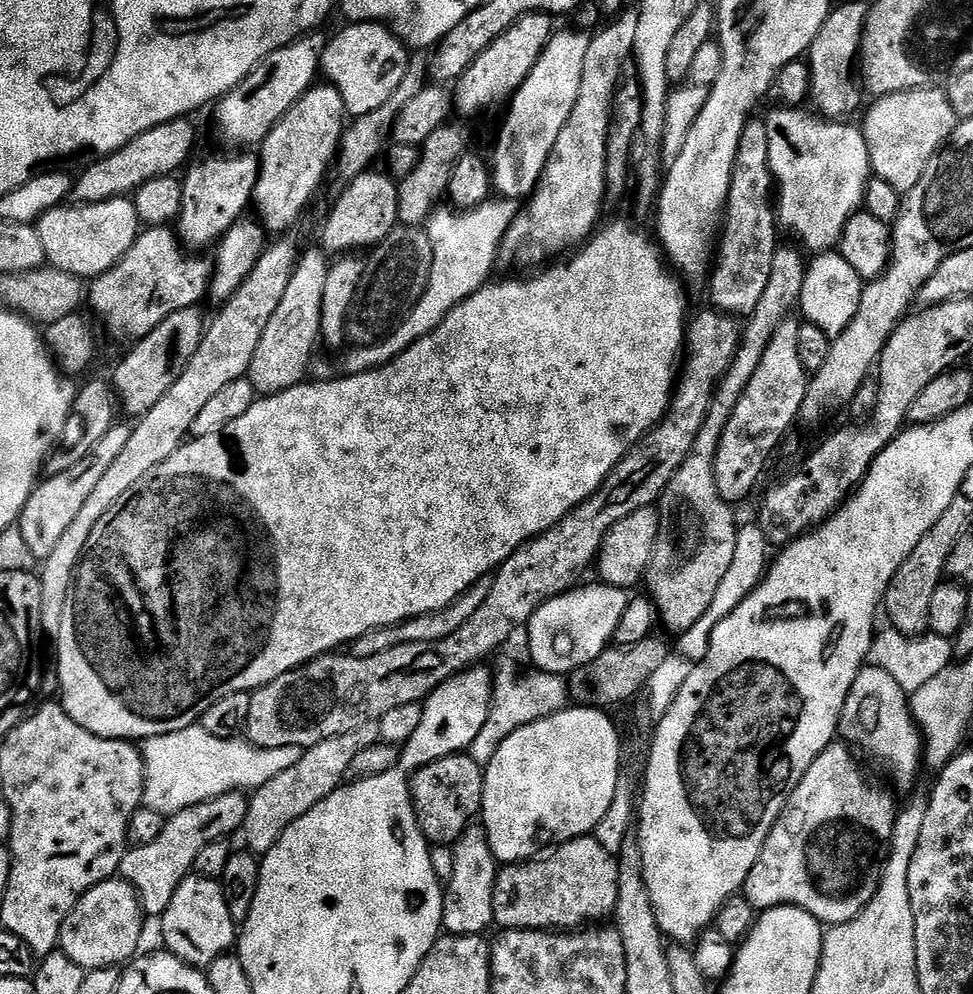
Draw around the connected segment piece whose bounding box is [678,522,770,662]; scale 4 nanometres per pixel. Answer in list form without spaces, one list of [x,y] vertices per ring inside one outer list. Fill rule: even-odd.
[[[752,522],[739,529],[734,542],[734,563],[730,565],[730,570],[722,578],[722,583],[718,585],[718,594],[714,594],[714,602],[710,602],[710,610],[690,626],[690,630],[679,633],[680,648],[679,655],[683,656],[689,662],[699,662],[706,658],[706,650],[710,650],[710,638],[714,634],[714,626],[722,622],[731,612],[740,605],[747,596],[760,584],[765,571],[770,563],[770,545],[765,539],[760,529],[759,523]]]

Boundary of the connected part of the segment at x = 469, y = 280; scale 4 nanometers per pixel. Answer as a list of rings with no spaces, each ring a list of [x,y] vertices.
[[[496,198],[478,208],[467,210],[453,210],[448,206],[437,208],[429,216],[426,225],[430,246],[434,250],[432,268],[428,272],[426,290],[418,298],[414,310],[410,310],[410,314],[404,321],[394,331],[389,332],[383,340],[367,346],[349,347],[343,353],[345,356],[341,360],[313,359],[310,365],[311,379],[313,381],[335,380],[341,376],[357,376],[386,366],[391,360],[398,358],[398,354],[414,346],[418,338],[426,338],[430,330],[442,326],[446,314],[450,314],[454,306],[466,302],[470,294],[474,294],[493,279],[492,267],[494,269],[497,267],[500,243],[521,207],[519,200]]]

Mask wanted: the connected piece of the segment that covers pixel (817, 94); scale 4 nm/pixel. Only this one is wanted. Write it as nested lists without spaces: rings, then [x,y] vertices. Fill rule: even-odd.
[[[844,4],[841,6],[833,7],[832,11],[829,12],[828,17],[826,18],[826,22],[822,22],[822,30],[818,30],[818,34],[814,38],[814,42],[812,43],[812,47],[808,49],[806,53],[806,63],[808,69],[812,71],[812,95],[810,97],[811,103],[814,105],[816,103],[815,111],[819,113],[821,117],[824,118],[848,118],[851,112],[859,113],[861,111],[860,108],[860,92],[862,93],[861,85],[858,83],[857,77],[856,80],[852,77],[852,68],[854,72],[854,65],[857,63],[859,54],[860,54],[860,43],[864,41],[864,24],[868,20],[868,10],[869,5],[865,4]]]

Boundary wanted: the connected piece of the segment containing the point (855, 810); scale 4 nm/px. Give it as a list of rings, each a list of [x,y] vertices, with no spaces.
[[[833,742],[818,754],[818,758],[814,758],[814,762],[810,762],[810,770],[806,770],[802,782],[794,786],[758,854],[758,862],[754,862],[754,870],[750,870],[746,878],[742,894],[750,906],[758,910],[783,904],[798,906],[819,920],[821,925],[835,926],[858,918],[858,914],[862,914],[864,907],[872,901],[892,848],[898,803],[890,793],[872,784],[855,755],[857,753],[847,743]]]

